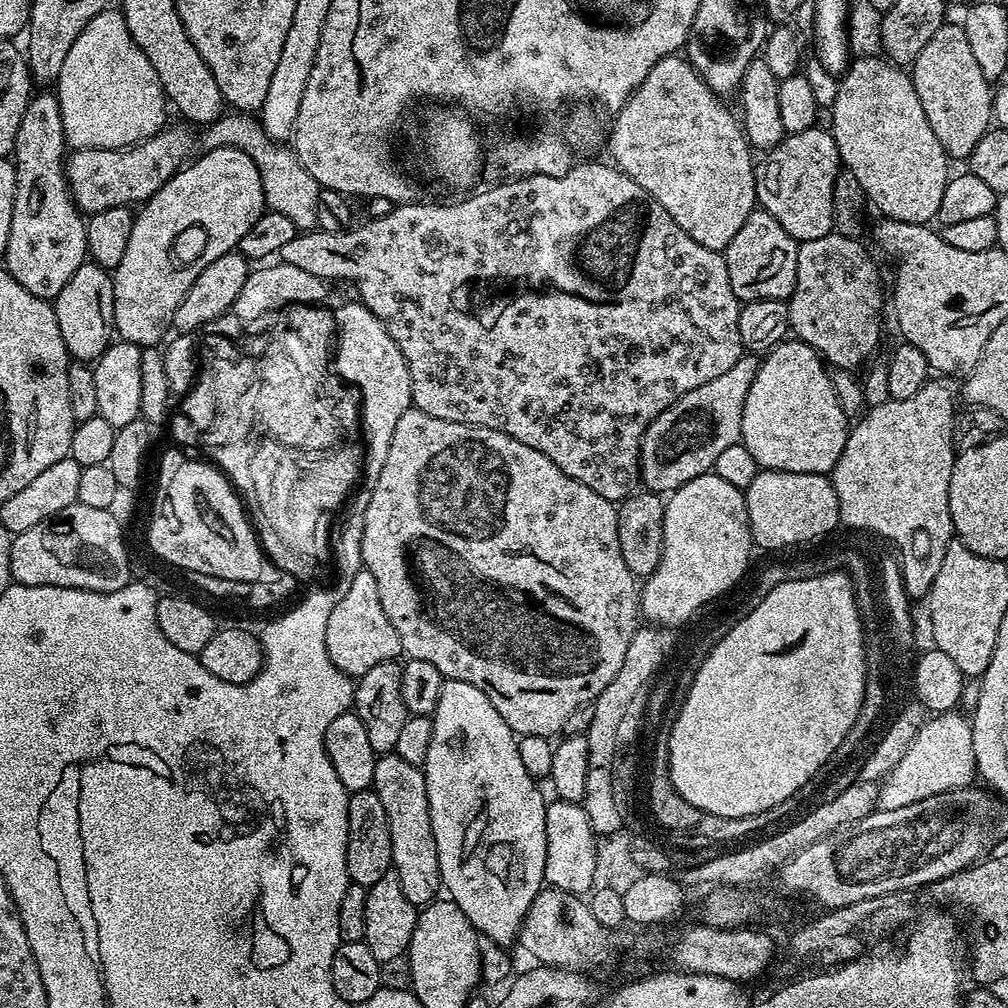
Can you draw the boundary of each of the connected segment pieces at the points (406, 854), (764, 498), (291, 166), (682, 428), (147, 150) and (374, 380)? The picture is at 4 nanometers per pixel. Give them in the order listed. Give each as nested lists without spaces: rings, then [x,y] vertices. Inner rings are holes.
[[[395,754],[377,755],[371,791],[378,794],[386,810],[386,822],[390,826],[392,843],[391,871],[395,872],[398,883],[402,885],[402,894],[406,894],[408,901],[417,906],[432,903],[441,895],[442,885],[438,870],[438,846],[434,842],[434,830],[430,826],[430,802],[426,798],[426,778],[423,767],[406,762],[406,758],[400,758]]]
[[[762,470],[754,478],[754,482],[750,482],[750,486],[746,490],[744,497],[746,506],[748,507],[748,525],[752,531],[752,543],[757,549],[760,548],[792,548],[795,544],[804,544],[807,540],[816,540],[819,536],[824,536],[827,532],[832,532],[838,528],[840,524],[840,511],[838,510],[838,494],[834,494],[834,486],[831,479],[827,475],[819,476],[818,474],[794,474],[793,472],[769,472]]]
[[[252,114],[237,115],[236,132],[212,132],[216,130],[208,130],[204,136],[205,149],[209,148],[241,148],[246,154],[250,154],[250,158],[254,158],[254,162],[260,171],[262,178],[262,190],[264,191],[264,203],[271,211],[278,214],[286,214],[286,218],[290,218],[294,222],[294,226],[298,230],[312,230],[316,228],[316,219],[318,218],[318,194],[320,193],[320,183],[310,174],[310,170],[306,170],[306,166],[302,166],[302,162],[297,158],[295,151],[287,143],[277,142],[264,133],[264,127],[260,124],[259,119]]]
[[[745,354],[740,357],[730,370],[726,370],[698,390],[682,394],[650,426],[640,438],[638,463],[640,480],[649,492],[671,494],[686,482],[712,472],[714,461],[722,450],[741,443],[740,415],[742,406],[746,406],[746,394],[750,392],[750,382],[758,370],[760,360],[755,355]]]
[[[165,126],[160,129],[158,135],[144,140],[141,144],[133,144],[131,148],[75,149],[67,157],[64,166],[64,175],[68,181],[68,190],[72,193],[73,204],[84,214],[110,210],[114,206],[127,208],[143,204],[174,173],[180,171],[193,155],[193,129],[188,128]]]
[[[344,304],[335,309],[334,315],[338,333],[334,344],[334,368],[340,379],[351,385],[362,401],[362,443],[366,449],[362,484],[371,490],[378,482],[378,474],[382,474],[398,418],[413,407],[410,370],[406,358],[402,358],[402,350],[398,350],[384,323],[365,304]]]

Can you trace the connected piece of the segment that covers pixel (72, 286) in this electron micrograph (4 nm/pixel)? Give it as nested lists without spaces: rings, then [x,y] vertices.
[[[86,262],[74,270],[74,278],[62,286],[62,290],[56,295],[54,301],[56,317],[58,318],[58,330],[62,330],[62,342],[66,346],[69,357],[76,362],[94,362],[108,348],[114,340],[114,286],[109,269],[100,268],[97,264]]]

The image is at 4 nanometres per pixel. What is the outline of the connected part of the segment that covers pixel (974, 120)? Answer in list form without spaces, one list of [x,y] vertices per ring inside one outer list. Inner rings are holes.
[[[945,22],[922,46],[922,54],[910,65],[910,75],[914,82],[914,90],[918,90],[918,98],[922,101],[922,110],[938,142],[942,142],[942,150],[953,161],[967,161],[974,146],[982,142],[982,138],[990,131],[992,119],[993,85],[982,74],[974,53],[970,50],[970,42],[966,42],[966,34],[959,23]]]

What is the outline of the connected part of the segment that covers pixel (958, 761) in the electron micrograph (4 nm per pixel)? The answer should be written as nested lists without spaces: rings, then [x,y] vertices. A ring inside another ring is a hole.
[[[960,710],[942,712],[925,719],[918,730],[902,762],[884,777],[879,785],[879,807],[898,810],[898,806],[910,806],[910,802],[922,802],[922,798],[937,796],[955,788],[971,785],[974,780],[976,759],[972,745],[972,726],[969,717]]]

